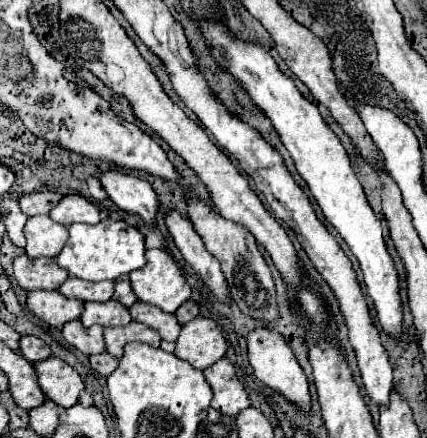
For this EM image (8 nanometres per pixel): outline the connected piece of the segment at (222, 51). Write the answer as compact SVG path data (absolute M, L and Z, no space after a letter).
M201 22L201 28L205 38L213 42L213 56L229 74L233 74L247 88L251 100L271 118L275 130L281 136L281 142L295 160L297 172L307 182L315 202L323 210L323 216L339 232L339 236L347 242L347 246L359 260L381 330L387 336L399 340L403 334L403 302L399 294L399 274L381 236L381 222L367 204L363 186L359 184L351 168L351 160L345 148L341 146L339 138L325 124L317 106L301 96L293 80L277 68L277 62L261 46L235 40L233 34L229 34L229 30L219 22Z

